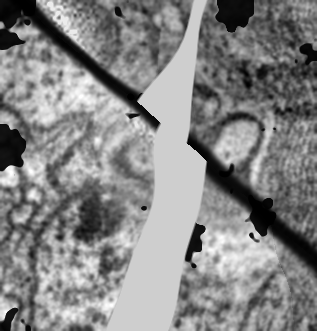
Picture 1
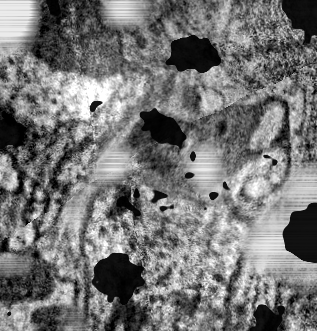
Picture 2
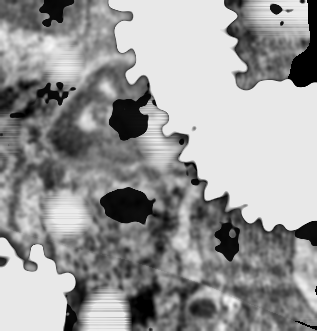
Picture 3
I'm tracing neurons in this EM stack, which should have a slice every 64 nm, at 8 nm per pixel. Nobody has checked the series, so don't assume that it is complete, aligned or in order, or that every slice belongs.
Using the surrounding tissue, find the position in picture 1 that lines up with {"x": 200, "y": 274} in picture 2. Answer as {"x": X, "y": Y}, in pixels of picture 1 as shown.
{"x": 204, "y": 330}

